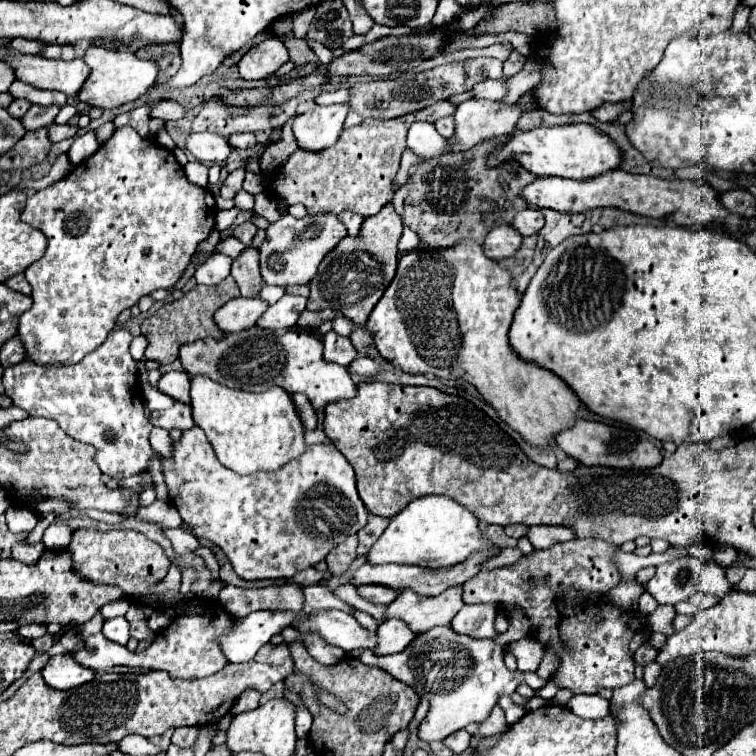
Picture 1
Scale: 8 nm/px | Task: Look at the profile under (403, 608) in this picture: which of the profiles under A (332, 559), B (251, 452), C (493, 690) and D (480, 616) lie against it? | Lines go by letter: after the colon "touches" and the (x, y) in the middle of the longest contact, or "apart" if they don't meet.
A: apart
B: apart
C: touches (432, 627)
D: touches (456, 614)

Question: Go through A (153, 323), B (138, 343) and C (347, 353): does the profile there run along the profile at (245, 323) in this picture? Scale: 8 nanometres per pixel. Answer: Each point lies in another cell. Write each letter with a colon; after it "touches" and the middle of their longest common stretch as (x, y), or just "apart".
A: touches (219, 310)
B: apart
C: apart

